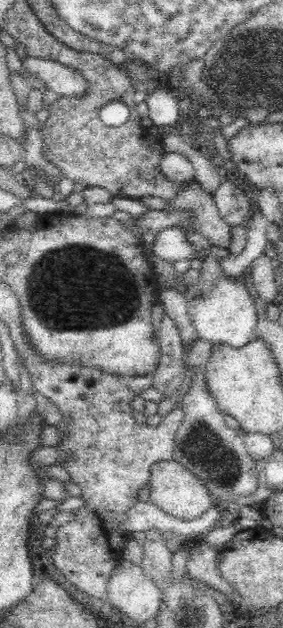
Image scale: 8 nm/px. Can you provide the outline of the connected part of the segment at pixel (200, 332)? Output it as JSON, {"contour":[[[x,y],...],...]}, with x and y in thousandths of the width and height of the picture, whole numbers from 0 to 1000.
{"contour":[[[731,406],[707,420],[707,446],[700,452],[668,455],[647,465],[664,484],[675,514],[696,537],[749,548],[802,548],[823,554],[859,553],[898,540],[894,524],[908,514],[908,495],[887,470],[859,455],[852,441],[837,447],[809,446],[788,439],[784,425],[767,425],[760,406]]]}

